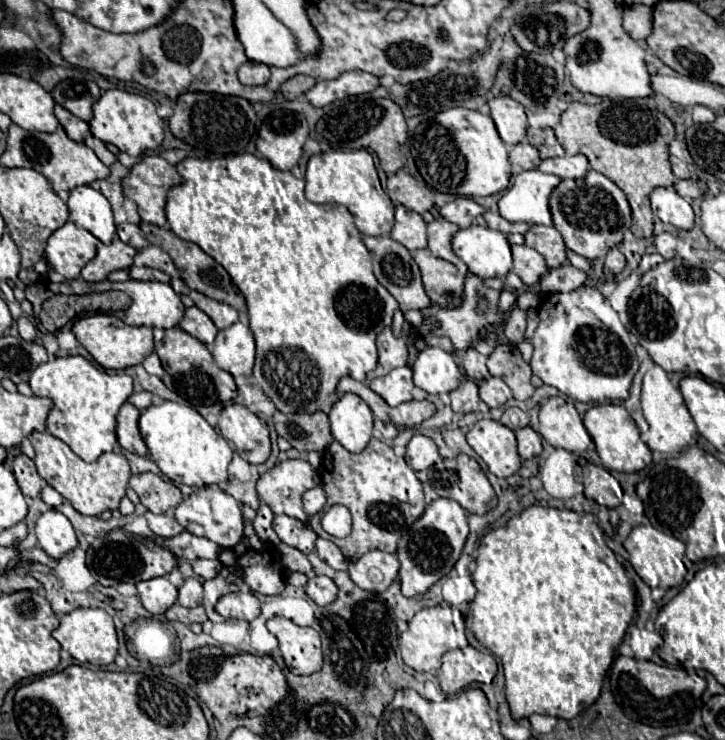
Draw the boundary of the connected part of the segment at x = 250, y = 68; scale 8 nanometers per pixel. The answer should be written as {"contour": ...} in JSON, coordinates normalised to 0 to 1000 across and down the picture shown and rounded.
{"contour":[[[342,81],[339,86],[331,89],[328,105],[339,116],[361,116],[361,114],[367,114],[372,108],[372,92],[367,86],[356,86],[356,84]]]}

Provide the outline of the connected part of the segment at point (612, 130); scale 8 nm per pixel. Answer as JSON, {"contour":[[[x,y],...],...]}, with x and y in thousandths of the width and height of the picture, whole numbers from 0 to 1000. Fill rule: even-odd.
{"contour":[[[833,135],[822,143],[789,138],[767,170],[767,186],[781,208],[806,208],[814,224],[839,238],[869,270],[872,316],[899,322],[897,259],[908,251],[927,251],[930,235],[921,216],[921,195],[930,186],[927,165],[905,146],[886,146],[874,135]]]}

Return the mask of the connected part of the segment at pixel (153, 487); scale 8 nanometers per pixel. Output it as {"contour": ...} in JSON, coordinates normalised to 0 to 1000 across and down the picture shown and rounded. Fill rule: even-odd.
{"contour":[[[210,638],[185,641],[179,657],[210,695],[237,692],[251,678],[251,665],[237,651],[223,649]]]}

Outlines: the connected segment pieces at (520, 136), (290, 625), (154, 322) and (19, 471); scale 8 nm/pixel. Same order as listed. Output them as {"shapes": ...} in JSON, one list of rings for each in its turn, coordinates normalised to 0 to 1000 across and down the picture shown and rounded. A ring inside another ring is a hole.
{"shapes":[[[[703,130],[679,132],[679,135],[673,135],[673,143],[676,143],[676,157],[687,173],[690,186],[701,197],[717,195],[726,184],[723,143]]],[[[378,832],[367,841],[370,851],[383,862],[392,895],[400,908],[425,914],[444,900],[441,859],[433,849],[408,846],[403,838]]],[[[113,376],[97,378],[88,392],[94,397],[127,397],[127,395],[143,395],[143,392],[168,392],[182,403],[182,414],[171,422],[170,434],[179,441],[207,441],[207,443],[240,443],[251,427],[254,427],[254,411],[248,400],[237,392],[234,384],[226,381],[190,381],[190,378],[174,378],[174,381],[119,381]]],[[[33,614],[22,616],[22,622],[17,624],[17,635],[19,635],[25,657],[28,657],[28,662],[36,673],[55,670],[63,651],[55,646],[55,641],[50,635],[50,627],[39,616],[33,616]]]]}

